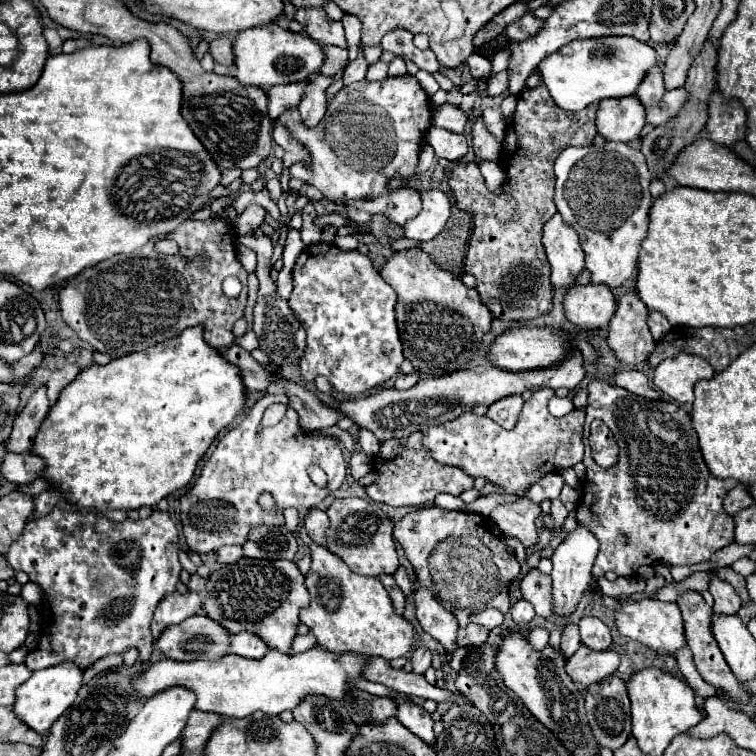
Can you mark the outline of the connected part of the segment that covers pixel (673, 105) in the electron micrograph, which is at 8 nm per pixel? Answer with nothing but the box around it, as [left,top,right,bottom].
[647,87,689,125]

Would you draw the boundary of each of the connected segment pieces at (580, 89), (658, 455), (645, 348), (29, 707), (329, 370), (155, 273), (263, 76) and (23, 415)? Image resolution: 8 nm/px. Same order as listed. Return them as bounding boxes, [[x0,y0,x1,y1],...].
[[539,35,665,111],[577,381,737,577],[607,289,655,365],[13,661,85,735],[289,243,405,395],[59,217,247,359],[233,23,325,89],[7,387,49,451]]

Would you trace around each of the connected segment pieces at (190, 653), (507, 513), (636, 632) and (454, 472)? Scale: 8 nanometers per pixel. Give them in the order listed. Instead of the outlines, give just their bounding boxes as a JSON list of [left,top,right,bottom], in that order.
[[155,615,231,661],[491,497,541,547],[617,599,685,655],[365,433,475,507]]

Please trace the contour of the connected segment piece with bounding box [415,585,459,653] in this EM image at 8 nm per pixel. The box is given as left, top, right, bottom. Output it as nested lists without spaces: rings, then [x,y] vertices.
[[[415,585],[415,605],[417,605],[417,619],[429,635],[433,635],[449,653],[453,653],[457,645],[459,635],[459,623],[457,617],[445,609],[433,593],[425,591],[423,587]]]

